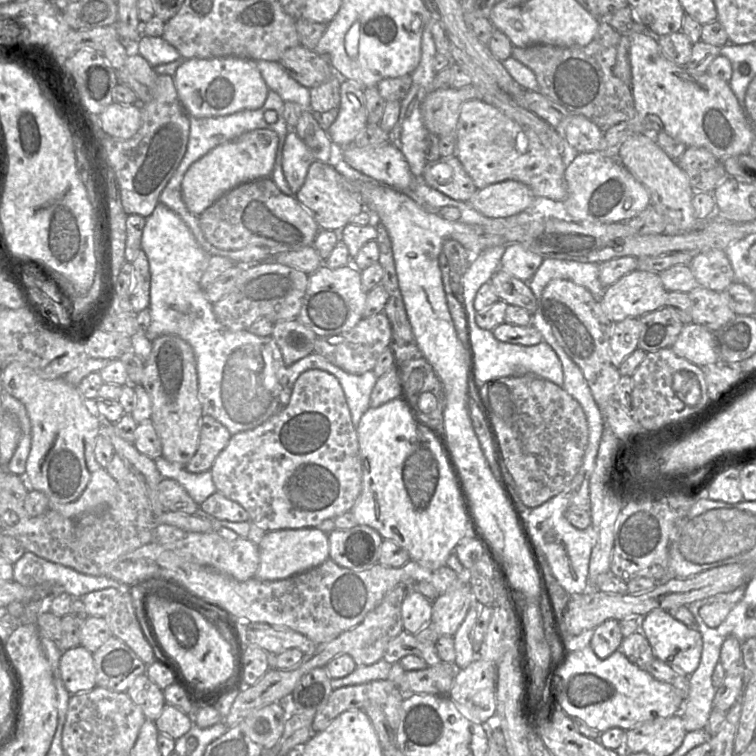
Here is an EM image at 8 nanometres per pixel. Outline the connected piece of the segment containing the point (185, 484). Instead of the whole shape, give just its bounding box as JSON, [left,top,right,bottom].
[154,457,217,505]

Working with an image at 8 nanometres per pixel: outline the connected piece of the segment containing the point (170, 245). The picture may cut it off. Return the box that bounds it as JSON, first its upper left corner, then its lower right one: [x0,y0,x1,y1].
[140,202,378,435]

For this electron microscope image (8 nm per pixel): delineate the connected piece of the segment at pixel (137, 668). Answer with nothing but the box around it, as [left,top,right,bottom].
[93,636,147,692]

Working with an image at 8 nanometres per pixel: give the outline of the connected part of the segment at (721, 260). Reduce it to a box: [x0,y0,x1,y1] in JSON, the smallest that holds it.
[689,250,735,291]

